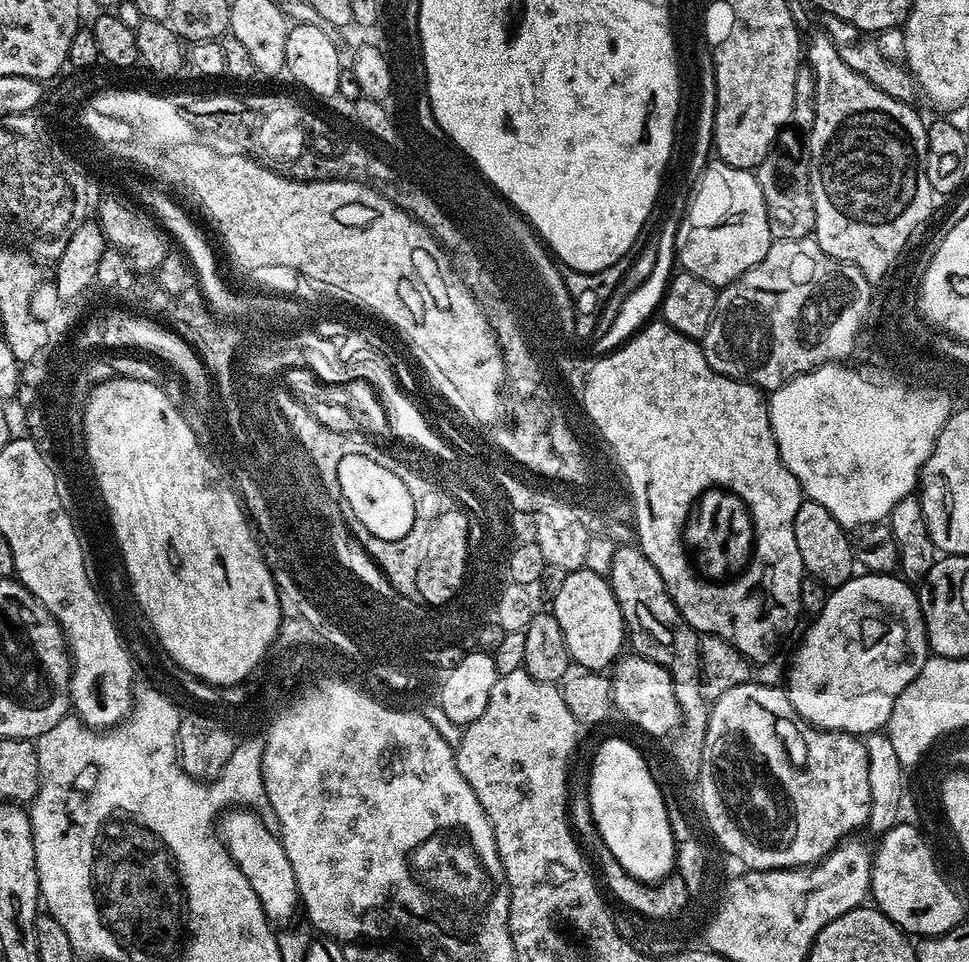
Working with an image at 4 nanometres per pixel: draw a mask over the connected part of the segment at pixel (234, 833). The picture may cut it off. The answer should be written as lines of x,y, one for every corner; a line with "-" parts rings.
234,808
221,815
217,825
217,835
225,851
235,862
236,868
246,874
246,882
258,894
262,910
273,925
284,926
301,907
298,882
294,878
294,866
282,846
279,837
266,828
267,824
255,811
245,808

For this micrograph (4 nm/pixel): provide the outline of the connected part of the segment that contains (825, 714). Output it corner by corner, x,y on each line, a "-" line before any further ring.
856,574
842,586
829,591
826,606
822,606
822,610
815,613
813,620
816,621
809,626
808,633
805,634
804,641
801,642
800,649
797,650
796,657
793,658
792,665
788,668
788,684
786,683
788,701
803,720
807,720
815,728
825,732
848,732
851,736
861,738
867,737
867,732
878,731
879,733
890,718
895,700
914,682
915,676
922,670
924,661
930,655
917,589
909,581
896,574

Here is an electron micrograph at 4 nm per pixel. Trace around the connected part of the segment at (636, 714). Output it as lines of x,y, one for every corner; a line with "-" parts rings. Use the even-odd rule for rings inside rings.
624,654
617,659
610,672
612,682
612,706
621,712
636,728
648,736
668,736
679,729
680,707
674,698
674,682
670,674
658,662
639,654

